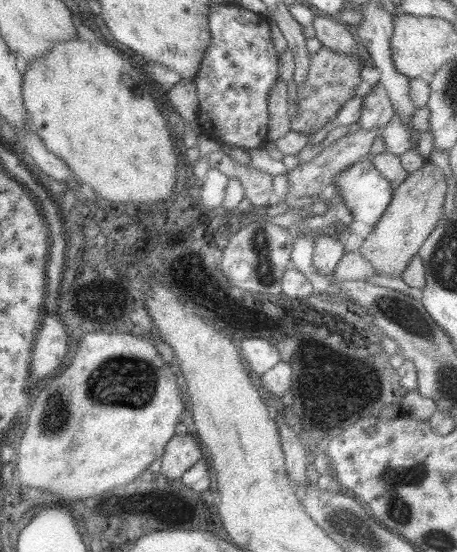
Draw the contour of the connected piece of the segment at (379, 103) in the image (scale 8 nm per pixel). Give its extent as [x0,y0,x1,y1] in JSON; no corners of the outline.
[354,82,395,131]

